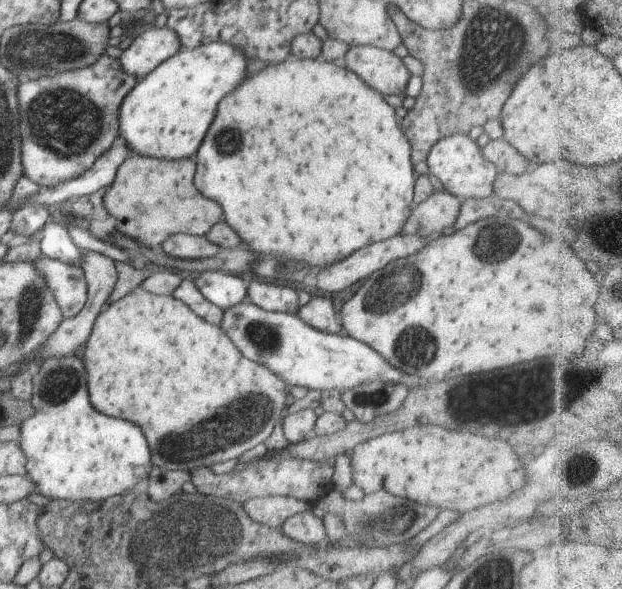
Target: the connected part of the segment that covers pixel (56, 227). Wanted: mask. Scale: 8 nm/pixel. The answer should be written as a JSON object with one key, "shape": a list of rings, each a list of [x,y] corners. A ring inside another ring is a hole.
{"shape":[[[51,219],[45,223],[38,247],[41,254],[74,265],[80,263],[83,252],[73,244],[66,228],[57,219]]]}

